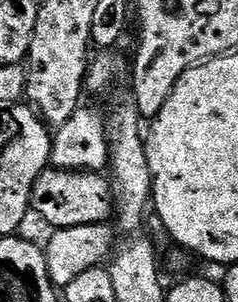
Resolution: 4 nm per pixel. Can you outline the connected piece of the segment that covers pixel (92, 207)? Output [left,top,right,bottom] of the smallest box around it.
[30,168,115,230]

